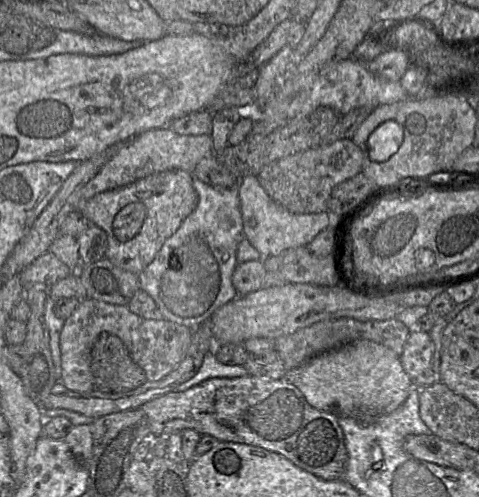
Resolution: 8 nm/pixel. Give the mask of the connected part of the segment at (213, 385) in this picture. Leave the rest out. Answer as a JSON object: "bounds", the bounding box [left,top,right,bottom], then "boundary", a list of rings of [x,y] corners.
{"bounds":[139,375,348,480],"boundary":[[[251,375],[212,378],[186,391],[162,395],[139,408],[146,413],[151,434],[156,436],[192,429],[219,442],[242,443],[278,453],[322,480],[343,480],[348,453],[339,416],[310,405],[287,381]]]}

